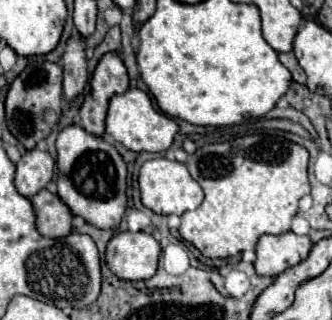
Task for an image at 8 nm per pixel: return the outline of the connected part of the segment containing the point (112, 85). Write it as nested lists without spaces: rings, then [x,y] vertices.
[[[107,53],[95,67],[95,73],[89,83],[89,97],[85,97],[79,111],[81,125],[87,133],[93,133],[95,137],[101,137],[105,133],[109,99],[113,95],[125,93],[127,87],[129,77],[121,57],[117,53]]]

